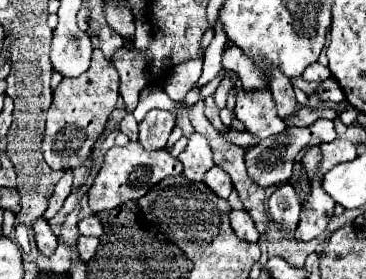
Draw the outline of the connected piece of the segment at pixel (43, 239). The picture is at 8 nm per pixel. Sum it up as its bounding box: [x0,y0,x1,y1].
[33,218,57,254]

